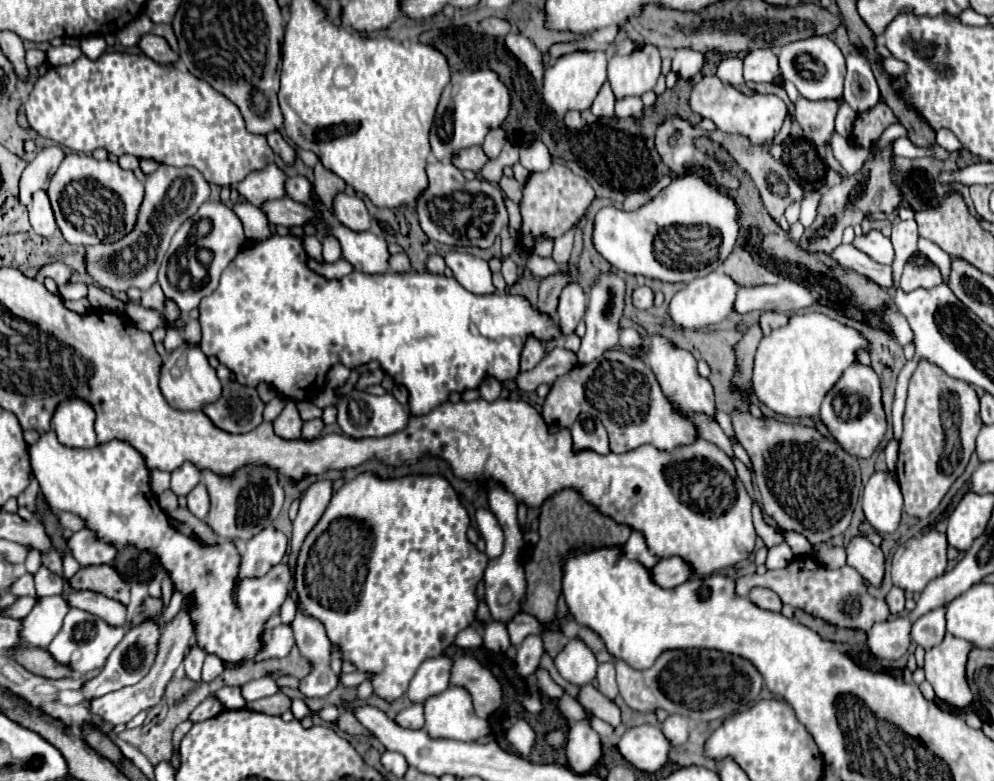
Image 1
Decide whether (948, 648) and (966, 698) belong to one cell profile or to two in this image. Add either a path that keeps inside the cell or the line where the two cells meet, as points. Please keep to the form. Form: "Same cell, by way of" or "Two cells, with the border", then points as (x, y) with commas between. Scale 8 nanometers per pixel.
Same cell, by way of (955, 673)

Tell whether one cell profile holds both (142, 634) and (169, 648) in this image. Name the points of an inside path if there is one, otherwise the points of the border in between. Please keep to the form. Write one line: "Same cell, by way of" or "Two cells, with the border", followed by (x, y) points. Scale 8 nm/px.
Two cells, with the border (125, 687), (137, 684), (145, 675), (149, 674), (153, 663), (156, 661), (156, 656), (159, 654), (161, 629), (164, 624)

